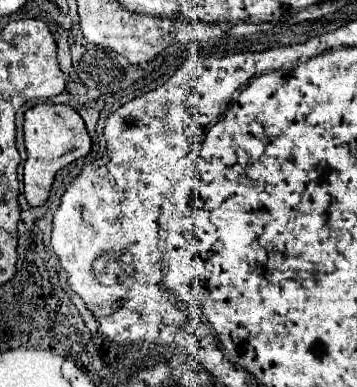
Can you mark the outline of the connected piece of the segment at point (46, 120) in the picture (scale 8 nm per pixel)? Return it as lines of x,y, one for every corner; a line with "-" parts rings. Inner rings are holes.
37,104
31,110
25,112
25,148
27,148
27,162
25,162
25,174
23,174
23,190
25,190
25,198
29,202
29,206
43,206
49,198
51,192
51,184
55,174
63,168
71,164
77,158
83,158
91,152
91,136
85,128
83,118
77,114
77,110
73,106
65,106
65,104

